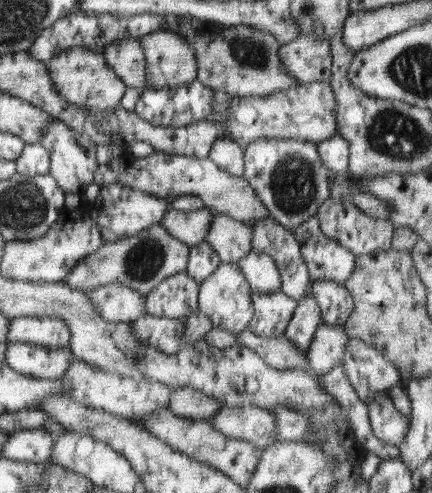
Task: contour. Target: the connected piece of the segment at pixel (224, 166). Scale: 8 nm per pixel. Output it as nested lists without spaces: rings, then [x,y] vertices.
[[[219,136],[209,150],[208,158],[215,162],[222,170],[235,177],[242,177],[244,174],[244,147],[236,140]]]

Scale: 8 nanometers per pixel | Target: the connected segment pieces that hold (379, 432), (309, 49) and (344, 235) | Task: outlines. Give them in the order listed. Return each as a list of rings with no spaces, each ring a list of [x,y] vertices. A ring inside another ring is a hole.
[[[379,392],[369,402],[366,402],[369,410],[369,419],[374,436],[392,445],[399,444],[405,439],[408,430],[408,422],[400,426],[402,414],[393,403],[393,400],[385,392]]]
[[[302,35],[281,45],[279,57],[298,84],[327,81],[331,77],[331,42],[316,35]]]
[[[328,198],[318,208],[316,216],[322,233],[337,241],[356,257],[372,253],[377,254],[377,252],[388,251],[392,248],[394,224],[388,219],[374,219],[369,215],[364,215],[358,206],[351,205],[350,202],[334,202],[334,200]]]

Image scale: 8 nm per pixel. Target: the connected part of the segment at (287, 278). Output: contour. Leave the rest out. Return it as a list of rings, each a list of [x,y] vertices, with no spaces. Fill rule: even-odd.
[[[272,216],[264,217],[248,225],[252,230],[252,248],[254,251],[266,254],[274,259],[280,272],[280,291],[293,298],[297,304],[305,297],[311,288],[311,279],[305,266],[305,260],[300,253],[300,246],[294,238],[293,230],[288,230],[276,223]]]

